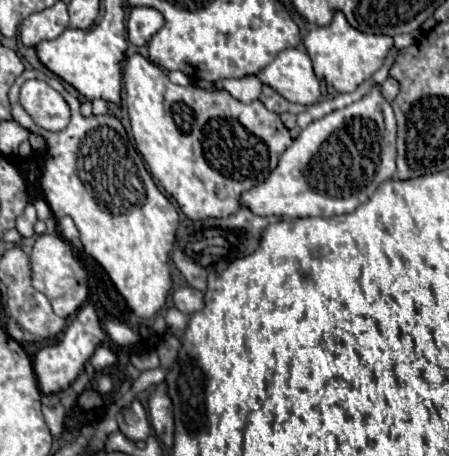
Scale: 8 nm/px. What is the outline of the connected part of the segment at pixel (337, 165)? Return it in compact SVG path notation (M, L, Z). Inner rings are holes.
M374 84L358 102L334 110L300 130L272 174L262 184L246 190L238 202L264 218L336 216L356 210L380 182L392 176L396 176L396 118L380 86Z

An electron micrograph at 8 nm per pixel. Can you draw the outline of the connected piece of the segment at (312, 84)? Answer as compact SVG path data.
M282 50L268 66L264 66L256 78L274 88L288 102L316 104L320 100L320 82L314 76L312 60L304 50Z

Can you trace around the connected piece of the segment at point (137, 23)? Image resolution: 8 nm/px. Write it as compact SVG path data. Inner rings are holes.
M132 8L128 20L128 36L132 44L144 46L164 26L164 16L154 8Z

